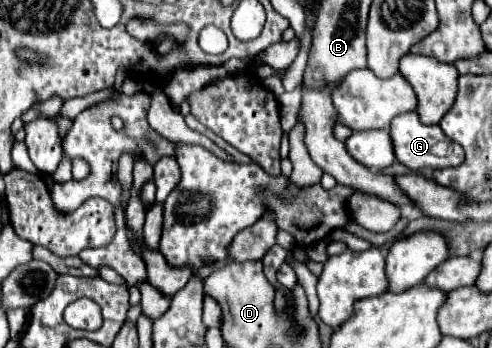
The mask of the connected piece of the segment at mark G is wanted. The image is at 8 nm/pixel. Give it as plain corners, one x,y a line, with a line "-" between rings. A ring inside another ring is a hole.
414,111
410,113
402,113
398,117
392,119
390,123
390,139
392,139
392,147
394,147
394,155
396,159
410,167
410,169
442,169
442,167
456,167
464,161
464,149
460,149
460,145
456,145
456,141
448,139
442,129
438,125
424,125
420,123
418,115
-
442,147
446,147
446,151
442,151

